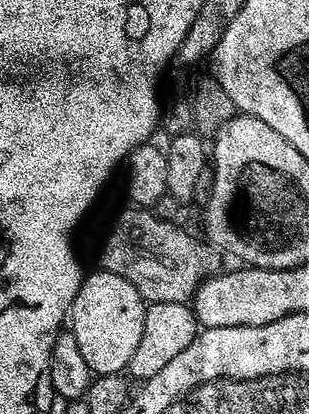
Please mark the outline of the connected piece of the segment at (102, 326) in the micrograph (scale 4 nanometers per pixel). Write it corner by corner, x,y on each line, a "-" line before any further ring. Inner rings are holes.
88,272
83,278
77,299
71,304
69,331
77,339
77,347
92,374
122,374
131,364
137,343
141,343
147,305
129,279
121,279
116,273
98,272

